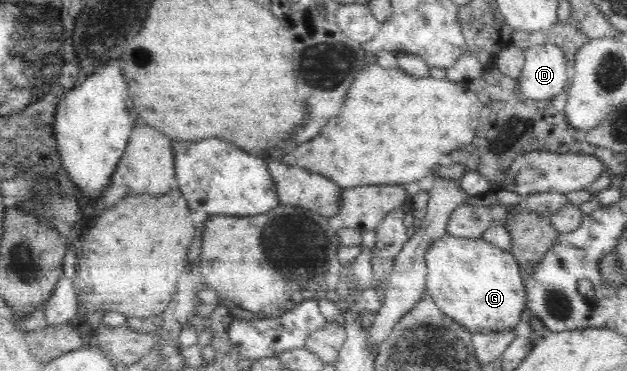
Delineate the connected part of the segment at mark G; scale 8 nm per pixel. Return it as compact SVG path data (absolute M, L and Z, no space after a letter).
M448 234L429 247L426 261L426 293L449 318L474 333L515 328L526 306L520 268L509 250L480 239L453 238Z

